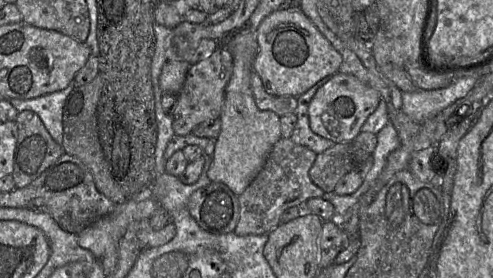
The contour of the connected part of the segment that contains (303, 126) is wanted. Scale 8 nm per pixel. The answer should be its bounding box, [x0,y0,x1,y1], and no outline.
[291,76,335,155]

